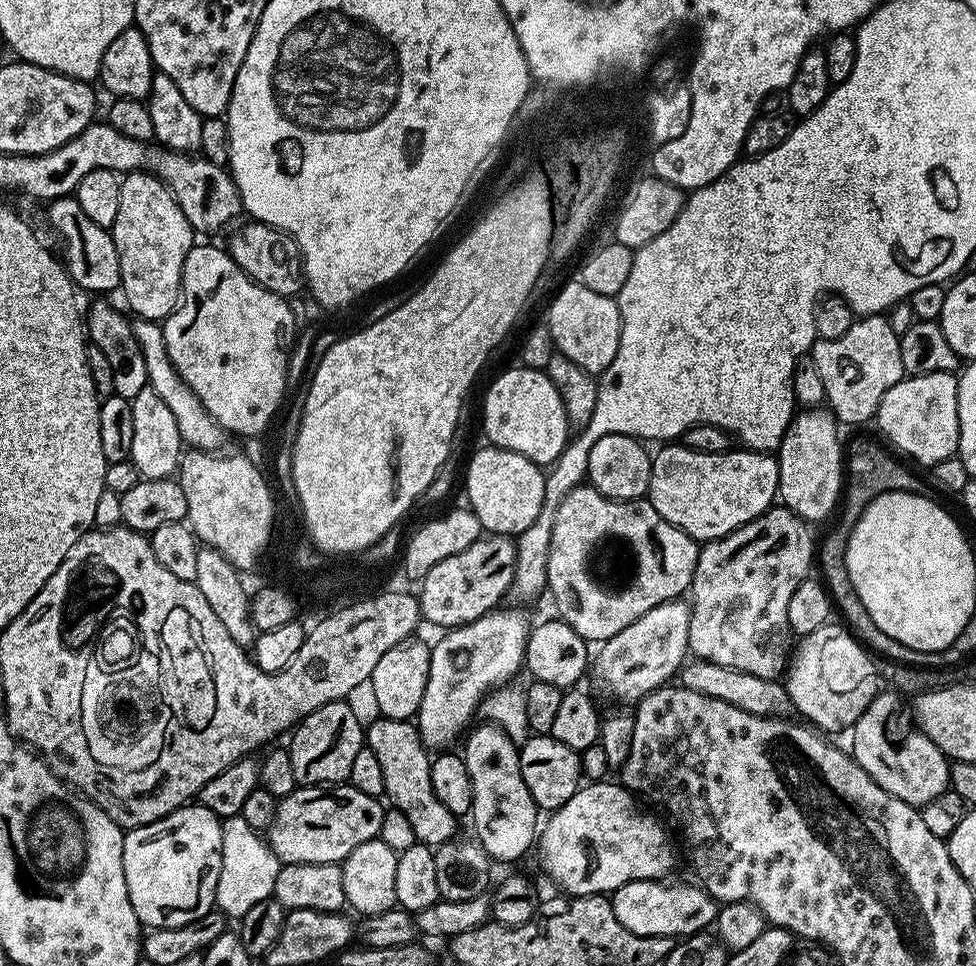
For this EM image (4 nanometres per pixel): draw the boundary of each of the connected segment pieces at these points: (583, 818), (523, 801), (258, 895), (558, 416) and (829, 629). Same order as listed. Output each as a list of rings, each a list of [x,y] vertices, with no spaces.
[[[613,782],[585,783],[561,808],[547,817],[548,825],[543,825],[538,836],[540,864],[544,872],[557,884],[561,893],[570,896],[598,896],[613,894],[626,883],[635,880],[661,880],[671,877],[676,864],[676,852],[670,841],[664,837],[664,828],[647,812],[640,808],[635,795],[623,784]]]
[[[487,722],[482,726],[475,726],[467,733],[466,746],[462,749],[462,755],[466,762],[467,770],[470,773],[471,785],[474,787],[474,802],[470,813],[470,821],[474,826],[474,836],[486,850],[489,859],[500,862],[512,862],[523,856],[528,848],[535,843],[538,836],[540,821],[538,815],[540,809],[530,795],[530,790],[523,781],[519,749],[515,741],[509,737],[499,727]]]
[[[240,815],[225,817],[221,821],[221,828],[222,869],[219,871],[215,905],[229,917],[239,918],[244,916],[251,906],[256,906],[258,902],[272,896],[282,865],[263,837]]]
[[[515,366],[504,372],[484,396],[484,432],[489,445],[514,450],[534,463],[550,466],[570,439],[570,425],[562,398],[547,371]]]
[[[829,622],[803,637],[797,648],[795,645],[786,669],[786,687],[793,709],[824,734],[851,729],[882,688],[876,660],[869,649],[851,631],[841,628]]]

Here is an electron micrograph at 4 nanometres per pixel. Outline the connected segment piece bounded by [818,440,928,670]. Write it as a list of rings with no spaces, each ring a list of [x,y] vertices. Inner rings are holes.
[[[856,440],[852,445],[847,445],[846,483],[843,485],[842,507],[838,512],[838,515],[840,514],[840,521],[825,534],[824,541],[821,544],[819,541],[818,572],[820,568],[821,574],[819,573],[819,575],[822,577],[823,583],[826,585],[838,612],[841,612],[848,619],[849,625],[847,624],[847,627],[873,653],[880,652],[876,654],[890,660],[896,660],[899,664],[911,664],[928,670],[928,652],[910,650],[910,646],[902,646],[902,642],[891,640],[889,636],[882,634],[882,630],[878,630],[878,626],[874,626],[870,614],[866,614],[862,602],[852,593],[852,583],[846,574],[846,566],[844,565],[844,555],[846,554],[846,546],[848,545],[852,528],[858,522],[858,518],[866,510],[866,506],[872,499],[883,492],[915,492],[920,494],[925,491],[923,482],[910,469],[903,468],[895,460],[897,457],[887,447],[884,448],[879,448],[872,440]]]

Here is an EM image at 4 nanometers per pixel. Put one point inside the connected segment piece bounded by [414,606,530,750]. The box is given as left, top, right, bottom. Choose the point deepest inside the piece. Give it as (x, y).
(471, 659)

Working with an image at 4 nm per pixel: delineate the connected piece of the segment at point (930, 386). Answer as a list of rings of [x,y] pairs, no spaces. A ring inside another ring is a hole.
[[[950,372],[908,376],[890,386],[886,394],[882,394],[874,424],[880,427],[881,434],[889,440],[887,443],[897,453],[905,452],[910,459],[925,466],[957,455],[960,446],[960,423],[956,382],[957,377]]]

